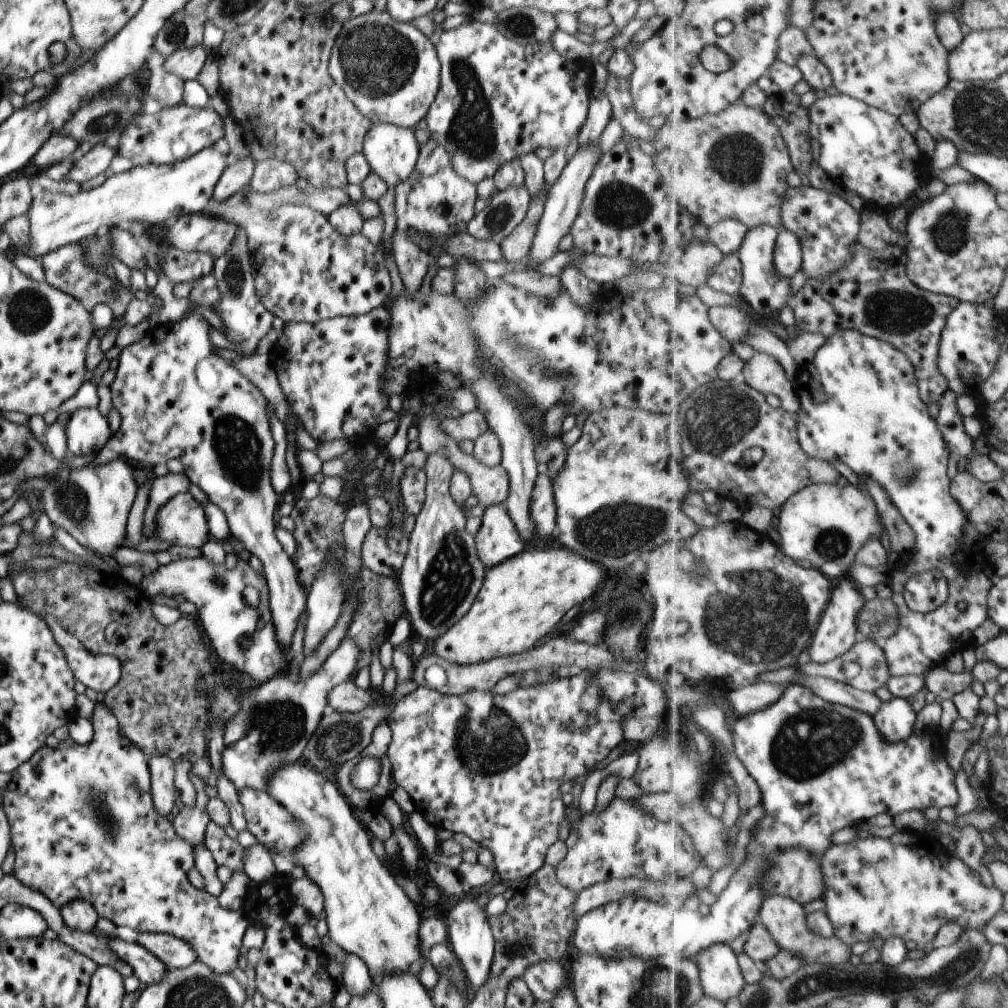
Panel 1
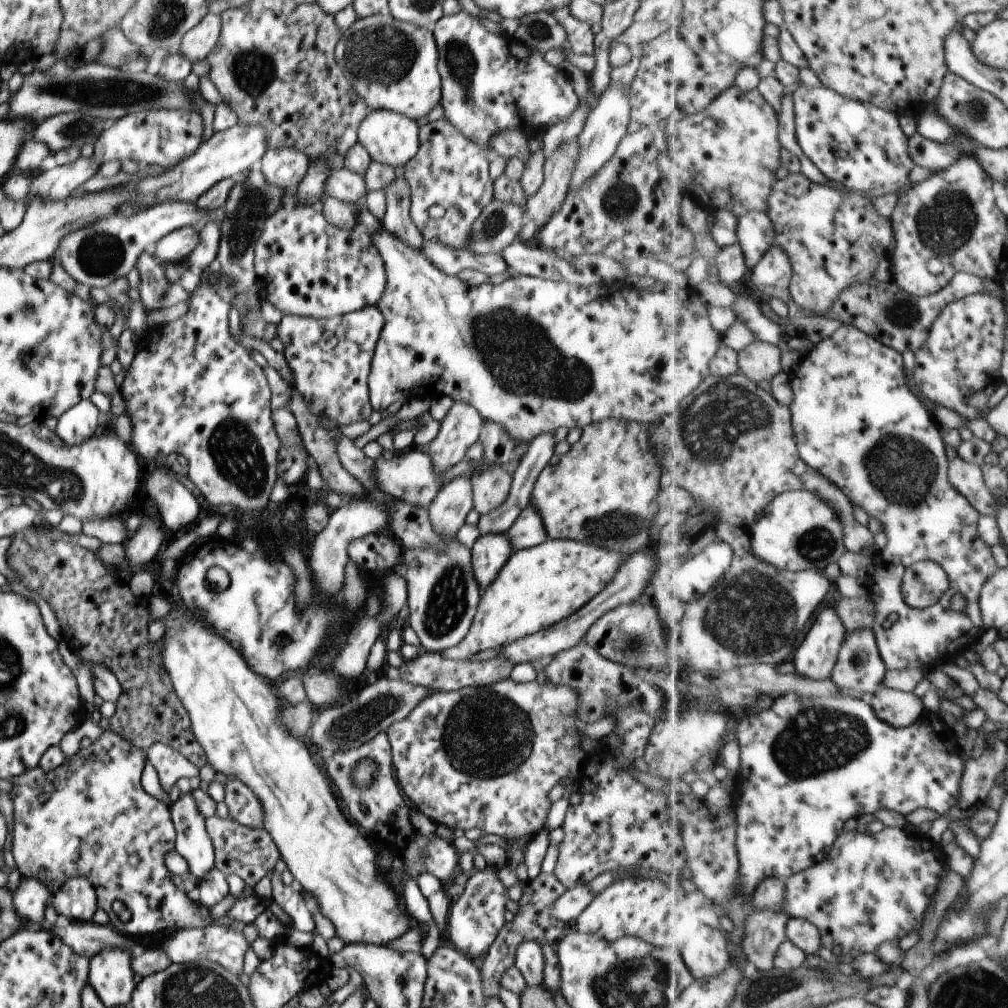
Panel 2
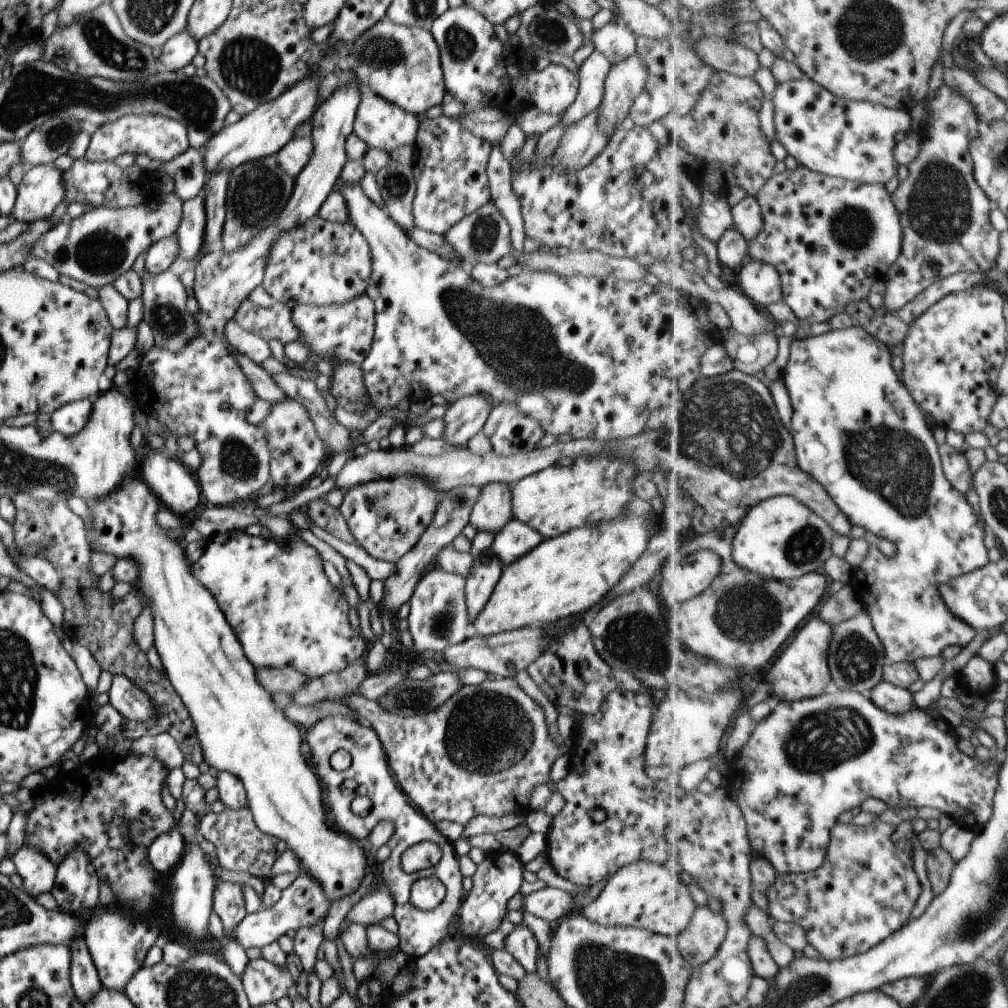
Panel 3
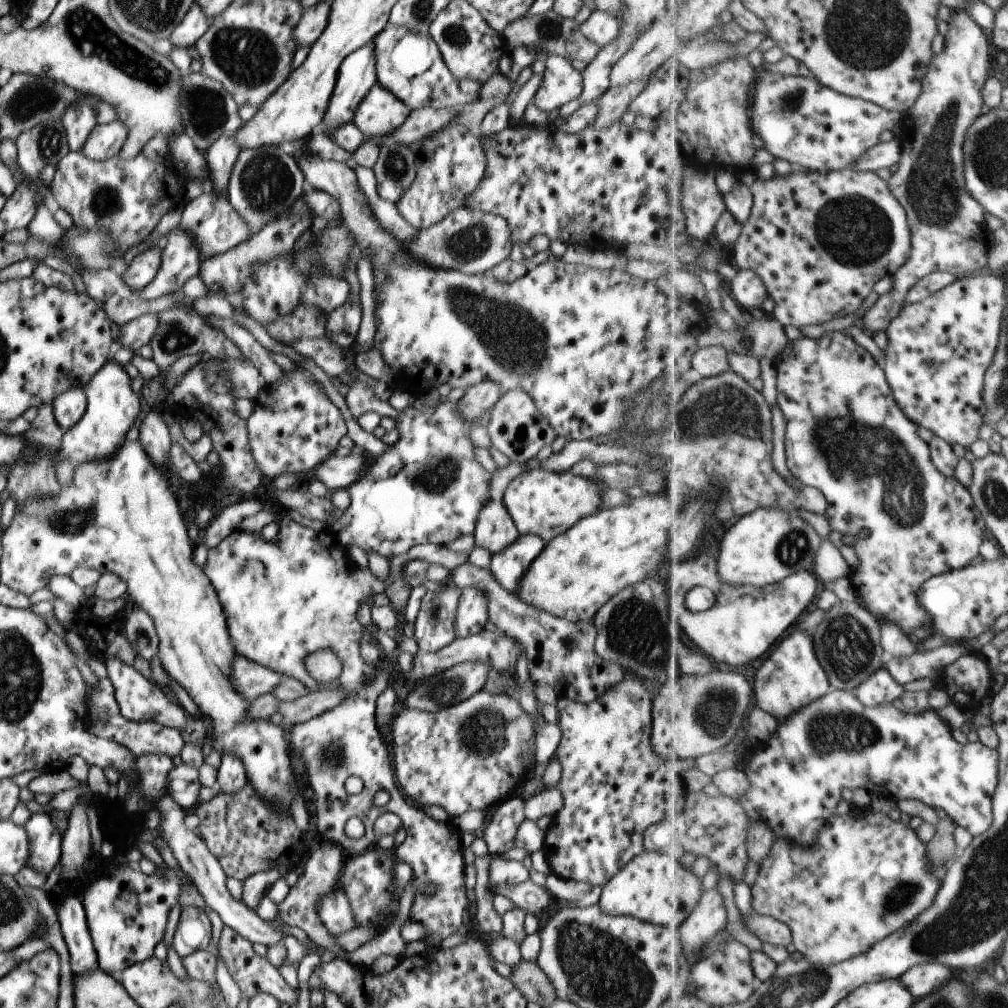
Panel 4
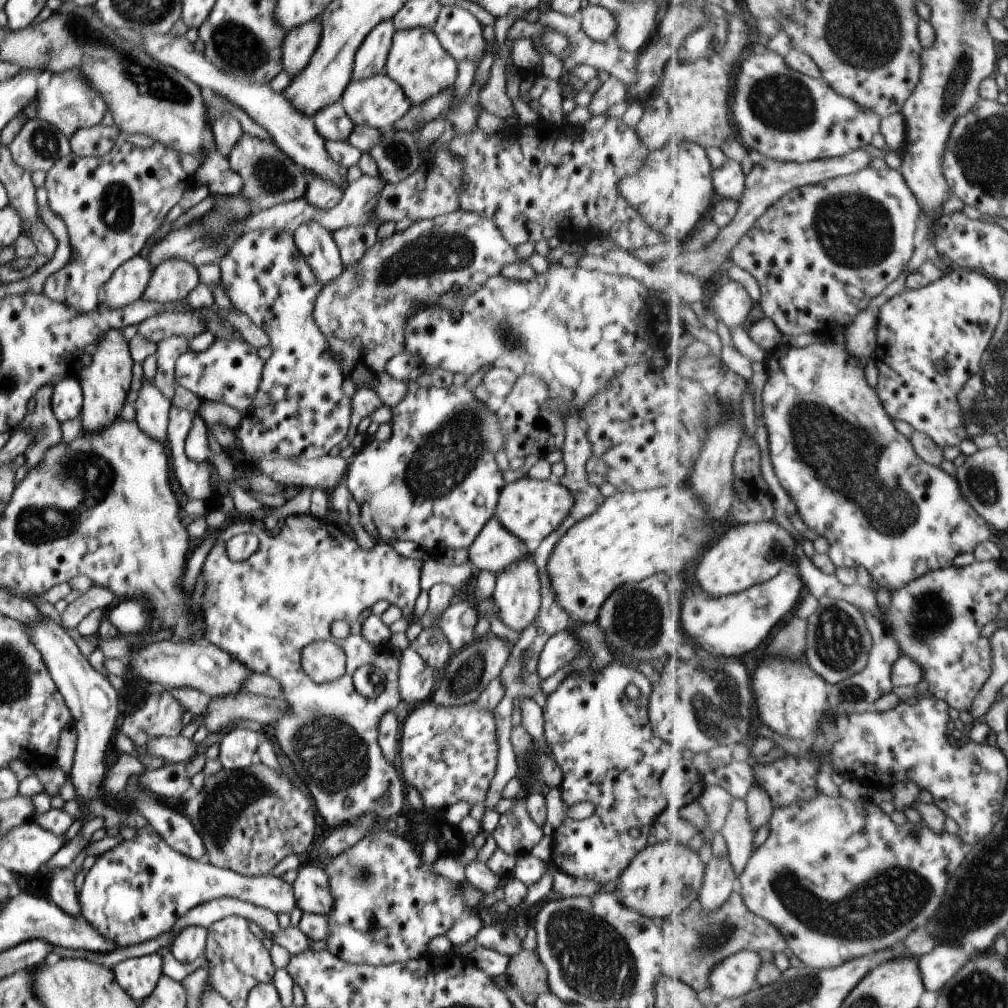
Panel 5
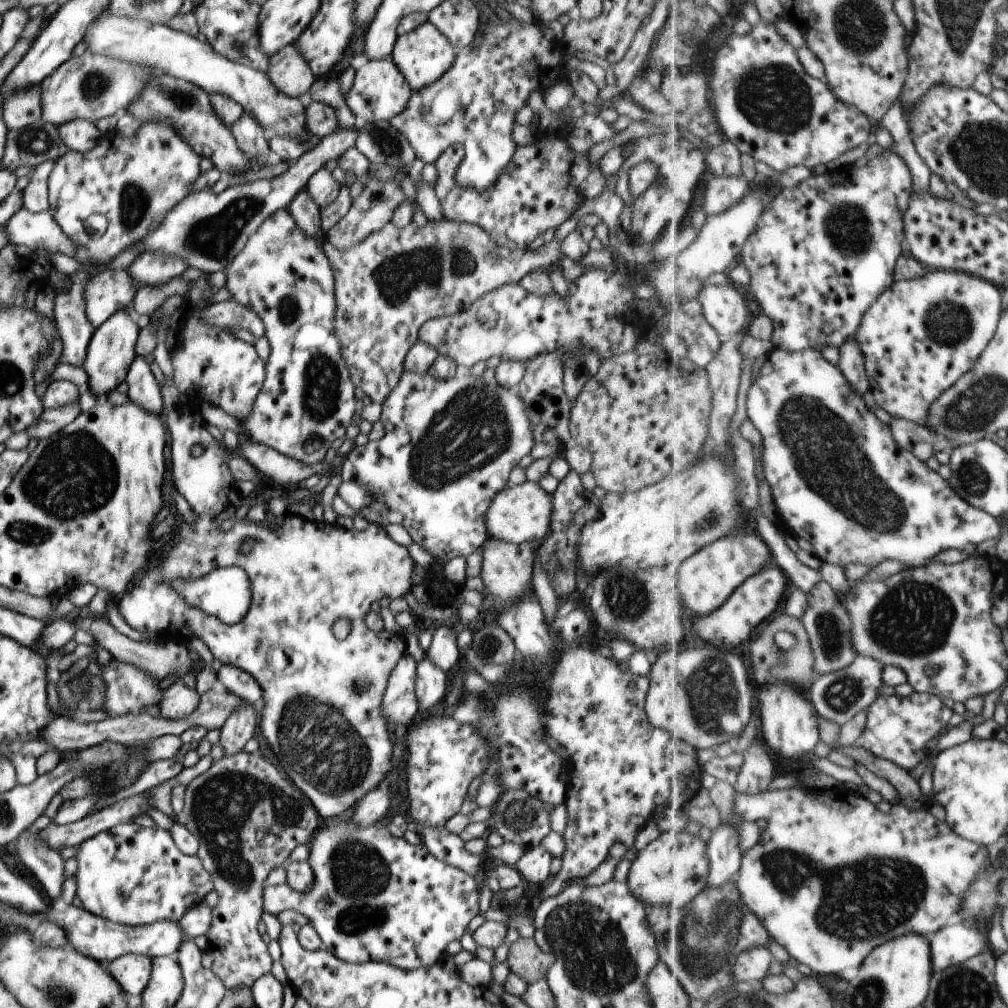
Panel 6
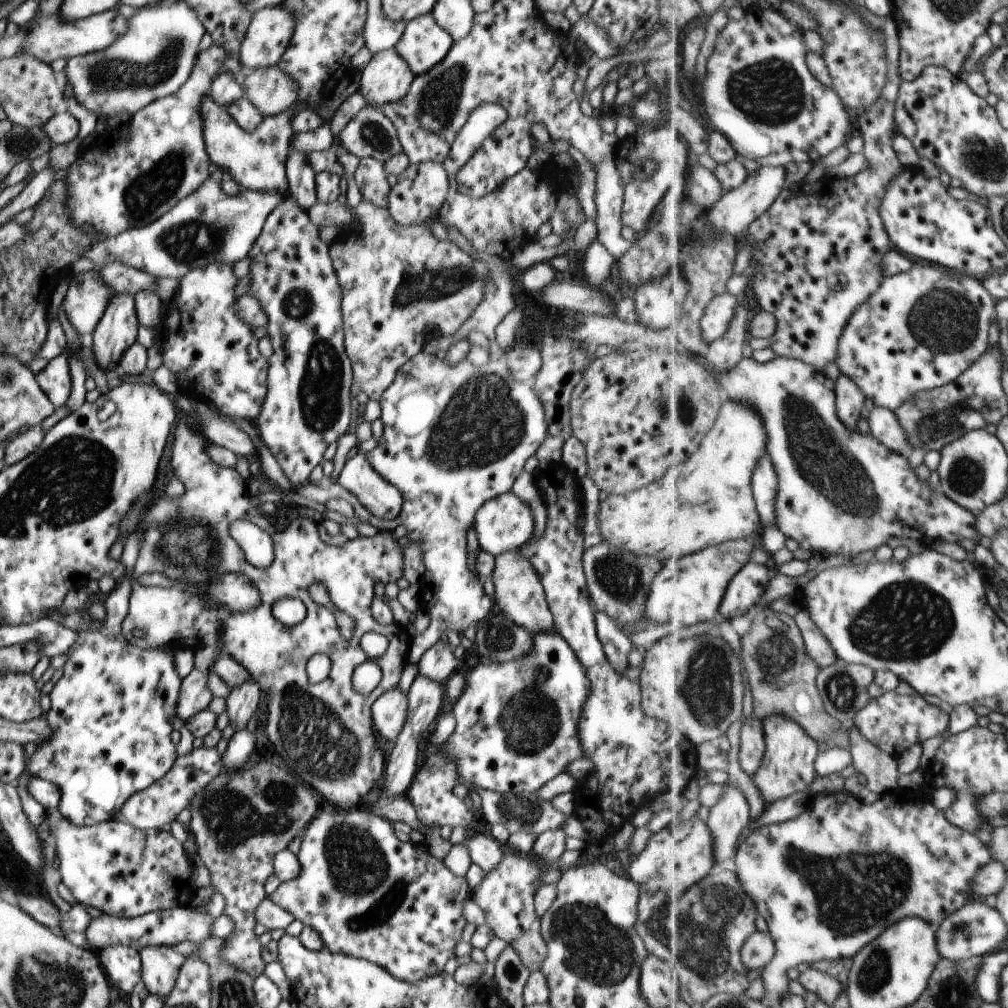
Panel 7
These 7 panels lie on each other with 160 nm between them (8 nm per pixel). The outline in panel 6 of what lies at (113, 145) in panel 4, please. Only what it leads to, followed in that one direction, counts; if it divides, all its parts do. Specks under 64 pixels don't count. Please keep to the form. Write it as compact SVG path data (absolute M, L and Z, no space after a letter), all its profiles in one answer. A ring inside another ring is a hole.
M84 119L65 122L56 127L58 138L68 150L74 152L87 152L98 144L100 132L95 125Z

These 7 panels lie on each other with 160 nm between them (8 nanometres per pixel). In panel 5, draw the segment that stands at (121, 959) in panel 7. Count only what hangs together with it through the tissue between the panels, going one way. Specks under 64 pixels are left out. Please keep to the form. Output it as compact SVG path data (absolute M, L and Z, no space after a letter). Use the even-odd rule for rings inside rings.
M152 952L130 958L112 968L117 984L135 1001L141 1002L150 995L162 975L161 957Z

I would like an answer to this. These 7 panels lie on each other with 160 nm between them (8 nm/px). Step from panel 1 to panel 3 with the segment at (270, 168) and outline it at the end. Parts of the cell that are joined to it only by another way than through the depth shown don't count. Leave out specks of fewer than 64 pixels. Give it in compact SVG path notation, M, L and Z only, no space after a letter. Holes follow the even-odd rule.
M305 137L289 139L274 155L277 164L295 178L311 156L312 140Z

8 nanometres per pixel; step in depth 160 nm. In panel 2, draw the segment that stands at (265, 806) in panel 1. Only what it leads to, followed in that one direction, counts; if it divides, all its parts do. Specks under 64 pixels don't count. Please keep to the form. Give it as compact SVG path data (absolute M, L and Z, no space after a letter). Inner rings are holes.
M239 779L227 781L223 787L228 816L244 827L263 829L262 804L256 794Z

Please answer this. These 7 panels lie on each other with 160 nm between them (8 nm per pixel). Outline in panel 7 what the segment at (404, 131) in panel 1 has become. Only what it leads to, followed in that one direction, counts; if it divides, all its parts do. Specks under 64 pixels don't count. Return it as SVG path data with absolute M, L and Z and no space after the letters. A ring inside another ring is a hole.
M390 49L373 53L359 73L357 92L365 98L365 106L378 108L400 101L414 77L408 64Z

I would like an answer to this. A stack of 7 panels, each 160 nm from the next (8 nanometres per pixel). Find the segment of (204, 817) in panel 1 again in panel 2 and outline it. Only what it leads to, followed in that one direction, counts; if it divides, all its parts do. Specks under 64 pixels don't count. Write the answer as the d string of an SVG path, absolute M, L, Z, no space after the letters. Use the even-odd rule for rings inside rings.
M192 792L179 793L176 801L169 807L169 812L174 828L174 850L183 857L188 873L195 876L199 883L200 878L214 866L214 854L211 839L204 827L204 816L197 810Z

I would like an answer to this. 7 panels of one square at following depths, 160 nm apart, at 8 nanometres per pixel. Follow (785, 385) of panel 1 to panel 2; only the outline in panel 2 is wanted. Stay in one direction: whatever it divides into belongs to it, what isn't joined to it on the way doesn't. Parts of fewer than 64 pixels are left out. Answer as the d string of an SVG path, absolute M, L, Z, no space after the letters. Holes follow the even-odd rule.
M758 340L738 354L740 372L754 383L771 382L781 368L781 349L771 343Z

